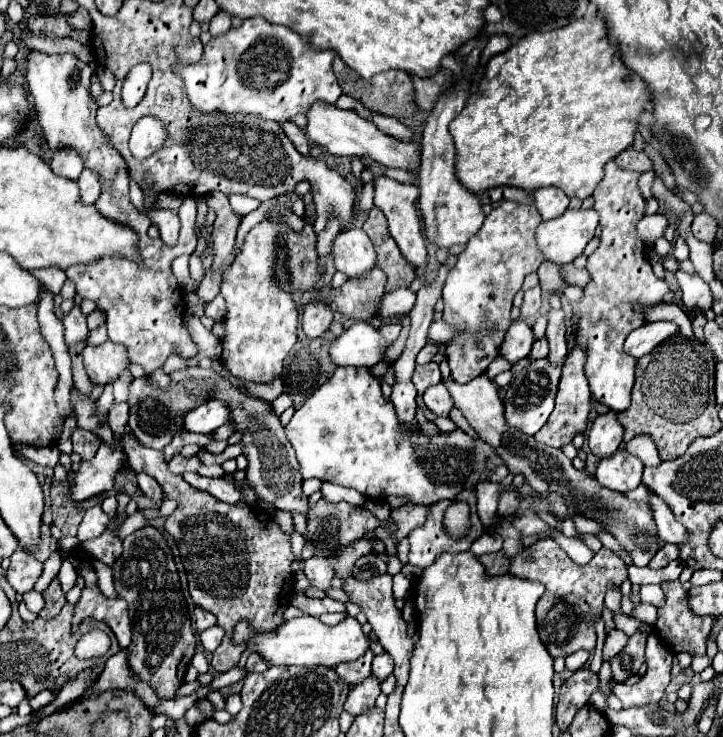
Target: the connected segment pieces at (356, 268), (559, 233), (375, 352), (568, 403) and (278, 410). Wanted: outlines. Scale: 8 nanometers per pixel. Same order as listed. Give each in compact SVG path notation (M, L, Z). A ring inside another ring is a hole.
M348 229L338 233L332 245L336 269L348 279L358 279L376 267L376 251L362 229Z
M566 209L564 215L542 221L536 229L536 243L546 261L556 265L572 263L582 255L598 227L594 209Z
M356 321L332 343L330 357L340 367L372 367L384 359L386 347L388 343L372 323Z
M574 347L562 369L562 379L560 379L560 387L558 387L558 395L556 395L556 407L554 407L552 415L548 417L548 423L534 435L534 439L538 443L544 443L544 445L550 445L556 449L562 449L564 445L572 443L572 439L576 435L586 431L590 401L592 401L592 395L588 389L588 381L584 377L584 353L580 347Z
M283 392L278 398L276 398L272 403L272 408L277 415L283 413L286 409L293 405L291 397L288 393Z

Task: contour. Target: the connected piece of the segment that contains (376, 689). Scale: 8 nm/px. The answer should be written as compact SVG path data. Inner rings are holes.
M368 677L366 681L362 681L350 689L350 695L348 695L344 707L348 713L360 715L374 707L378 695L380 695L380 681L376 677Z

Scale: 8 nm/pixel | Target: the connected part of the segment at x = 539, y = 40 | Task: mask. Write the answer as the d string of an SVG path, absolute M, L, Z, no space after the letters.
M600 15L594 17L592 21L576 19L568 27L562 27L556 31L546 31L546 33L532 33L532 35L518 39L516 45L508 47L504 53L498 53L488 61L484 77L478 85L478 91L468 97L462 113L450 123L450 133L454 137L456 155L458 155L456 157L456 175L458 175L460 183L474 193L490 189L490 187L498 187L498 185L520 187L526 191L554 185L554 187L560 187L568 197L580 197L580 199L590 197L592 191L596 189L596 185L600 183L600 179L604 177L604 165L634 143L634 135L638 131L638 117L644 111L644 105L648 101L652 101L652 93L650 93L648 85L622 63L620 49L618 49L618 45L614 45L610 41L608 25Z

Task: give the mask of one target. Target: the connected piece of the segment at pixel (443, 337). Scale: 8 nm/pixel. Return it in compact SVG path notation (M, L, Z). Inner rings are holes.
M434 321L432 325L430 325L430 331L428 331L428 337L432 339L432 341L436 341L436 343L448 343L452 337L456 335L456 329L454 327L450 327L448 323L444 323L444 321Z

